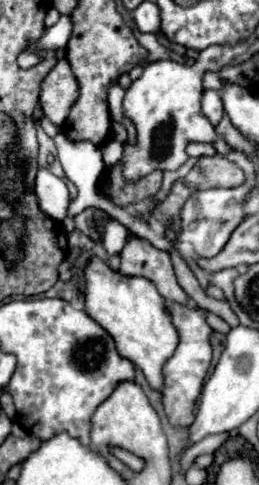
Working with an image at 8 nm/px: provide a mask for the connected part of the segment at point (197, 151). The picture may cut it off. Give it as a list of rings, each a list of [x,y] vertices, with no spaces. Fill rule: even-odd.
[[[190,142],[190,144],[186,146],[186,152],[188,152],[190,156],[194,156],[194,158],[214,156],[214,154],[216,154],[216,150],[214,150],[212,144],[198,144],[198,142]]]

